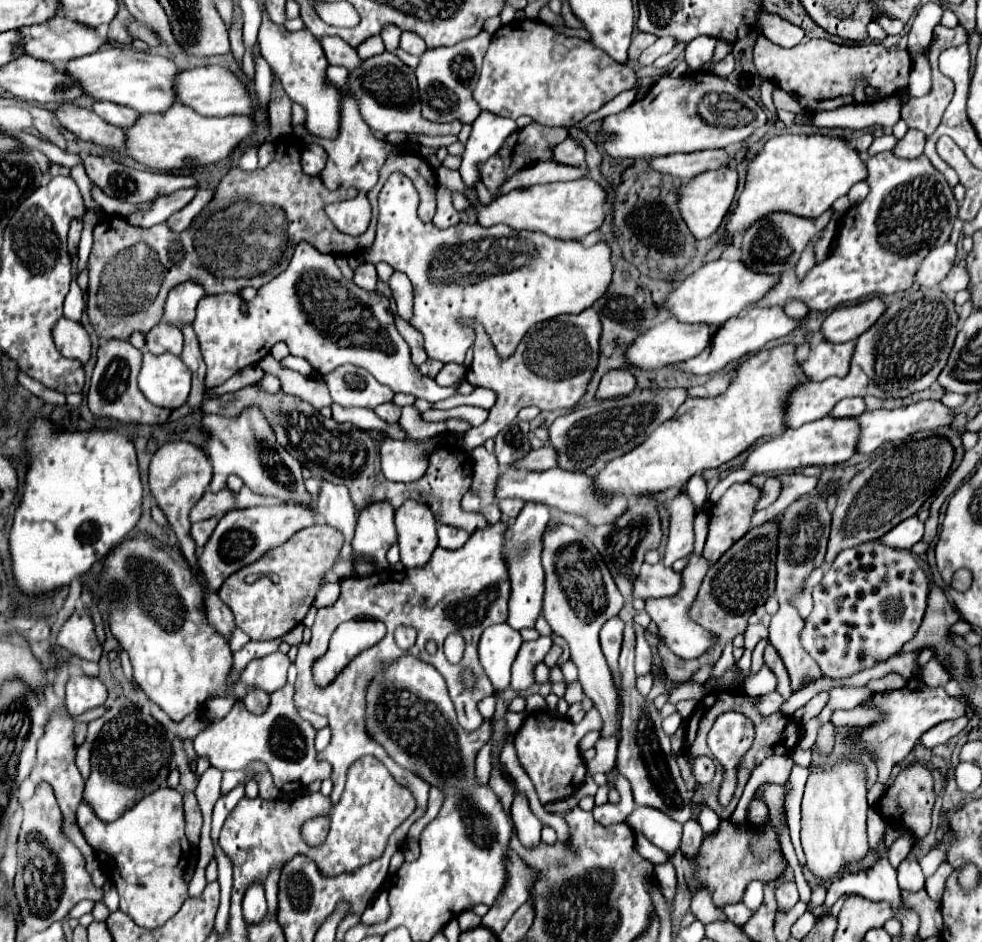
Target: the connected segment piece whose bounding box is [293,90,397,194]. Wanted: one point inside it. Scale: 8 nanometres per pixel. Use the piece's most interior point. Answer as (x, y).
(355, 158)

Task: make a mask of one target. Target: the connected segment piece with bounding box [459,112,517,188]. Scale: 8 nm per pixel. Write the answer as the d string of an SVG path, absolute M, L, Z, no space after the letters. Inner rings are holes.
M481 112L477 116L477 120L473 122L473 132L467 140L463 164L459 168L467 186L473 188L479 182L477 164L497 154L497 150L503 146L507 136L511 136L515 130L517 130L517 124L511 118L503 118L491 112Z

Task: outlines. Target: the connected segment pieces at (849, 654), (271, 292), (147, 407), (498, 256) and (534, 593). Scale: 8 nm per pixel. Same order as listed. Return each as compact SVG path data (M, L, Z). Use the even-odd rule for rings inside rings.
M879 540L847 548L835 558L823 580L813 588L815 608L805 620L805 630L801 636L803 648L819 664L821 672L827 678L845 678L859 670L871 668L877 662L899 654L903 644L907 644L915 636L927 608L929 590L931 584L913 558L911 550L895 550Z
M299 242L287 270L283 270L283 274L279 274L271 282L263 284L251 302L243 300L241 294L203 296L197 306L195 332L207 364L205 390L223 384L227 378L241 372L243 368L257 364L261 358L265 358L265 354L269 354L273 344L285 342L293 356L305 358L319 374L329 374L337 366L351 362L355 366L369 370L377 378L377 382L389 386L393 392L413 394L415 398L425 398L427 402L439 402L455 394L455 386L441 388L433 378L423 376L415 368L415 364L411 362L409 346L393 324L393 312L389 308L389 300L379 292L369 292L355 286L353 280L347 280L341 274L331 254L315 250L315 246L311 246L309 242Z
M107 340L97 350L97 364L93 368L91 386L87 392L87 406L95 416L113 418L125 424L163 424L171 410L153 406L137 388L137 374L141 368L141 352L125 340Z
M395 172L389 176L379 194L377 238L371 250L365 252L365 260L371 264L383 260L393 266L393 270L409 276L413 284L411 326L423 334L423 346L429 352L429 358L441 360L445 364L463 364L467 350L473 346L475 332L469 326L463 326L461 318L473 318L475 322L483 324L499 358L509 358L531 326L561 314L579 314L597 302L611 282L613 260L605 242L585 248L575 240L557 240L543 232L517 232L503 224L483 228L477 224L459 222L441 230L435 224L425 224L417 218L417 200L413 198L413 190L415 188L405 174Z
M525 502L521 514L515 518L507 532L507 548L505 558L509 566L509 578L511 578L511 600L509 600L509 618L507 624L515 630L533 628L535 620L541 614L543 608L543 590L545 590L545 572L541 563L543 548L543 532L547 528L551 514L549 506L539 502Z

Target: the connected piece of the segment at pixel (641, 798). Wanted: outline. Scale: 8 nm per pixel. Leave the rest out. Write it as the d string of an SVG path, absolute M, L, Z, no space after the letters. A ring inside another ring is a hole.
M631 602L623 606L619 612L619 618L625 622L625 636L623 636L623 650L619 656L619 668L623 676L623 688L621 688L621 700L623 700L623 720L621 720L621 742L619 742L619 754L617 764L619 772L631 782L635 806L649 806L665 812L669 818L673 818L679 824L685 824L691 818L691 794L687 792L683 778L679 774L675 754L671 754L669 736L661 728L661 716L653 702L647 700L647 696L641 696L635 688L635 670L633 670L633 658L635 658L635 626L633 626L635 608Z

